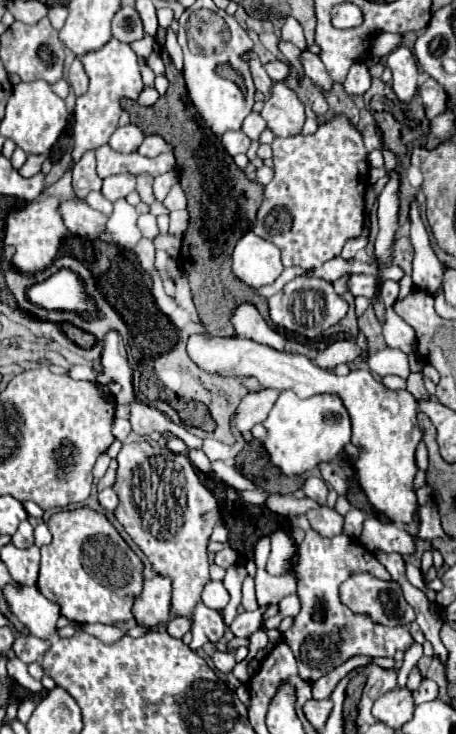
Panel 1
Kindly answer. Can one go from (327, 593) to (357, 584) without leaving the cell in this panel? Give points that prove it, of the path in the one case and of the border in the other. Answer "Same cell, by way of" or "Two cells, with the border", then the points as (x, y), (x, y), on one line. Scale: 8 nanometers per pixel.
Two cells, with the border (385, 580), (373, 576), (370, 572), (359, 572), (359, 574), (351, 574), (339, 586), (339, 596), (344, 607), (347, 607), (348, 611), (356, 614)

